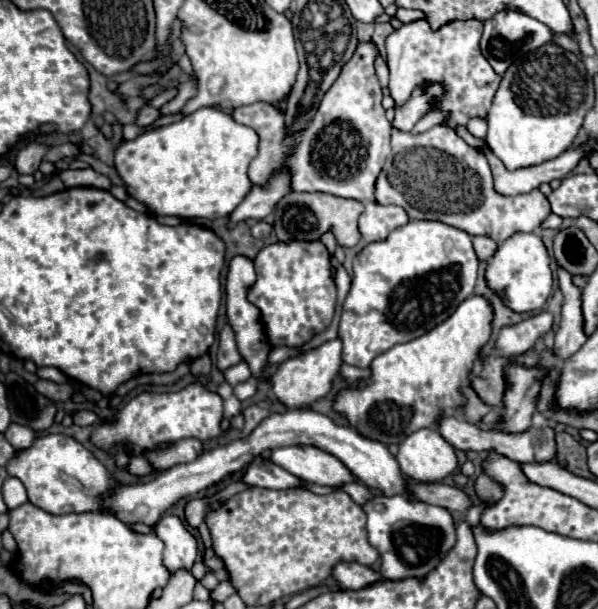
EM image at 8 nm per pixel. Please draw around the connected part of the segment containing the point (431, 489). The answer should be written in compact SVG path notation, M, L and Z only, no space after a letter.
M408 482L408 490L416 500L438 504L448 508L452 514L464 514L470 508L470 498L456 486L446 484L422 484L422 482Z

